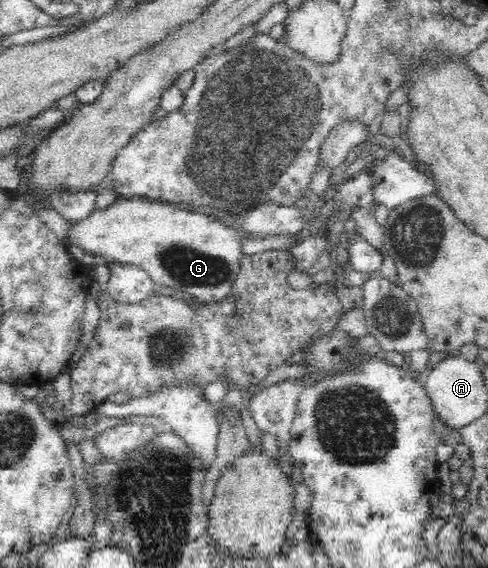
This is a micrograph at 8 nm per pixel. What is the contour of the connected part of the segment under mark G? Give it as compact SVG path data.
M141 196L122 199L118 197L112 205L95 208L88 217L80 221L68 222L70 241L76 243L85 253L93 254L99 260L108 263L114 261L141 267L151 275L156 285L182 289L205 303L225 300L241 271L242 234L230 226L226 227L222 218L212 212L190 211L184 209L183 205L162 199Z

